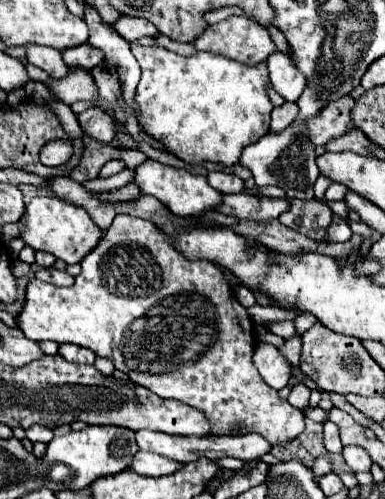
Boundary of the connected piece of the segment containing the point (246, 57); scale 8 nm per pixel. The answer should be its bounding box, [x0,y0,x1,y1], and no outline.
[195,17,277,65]

